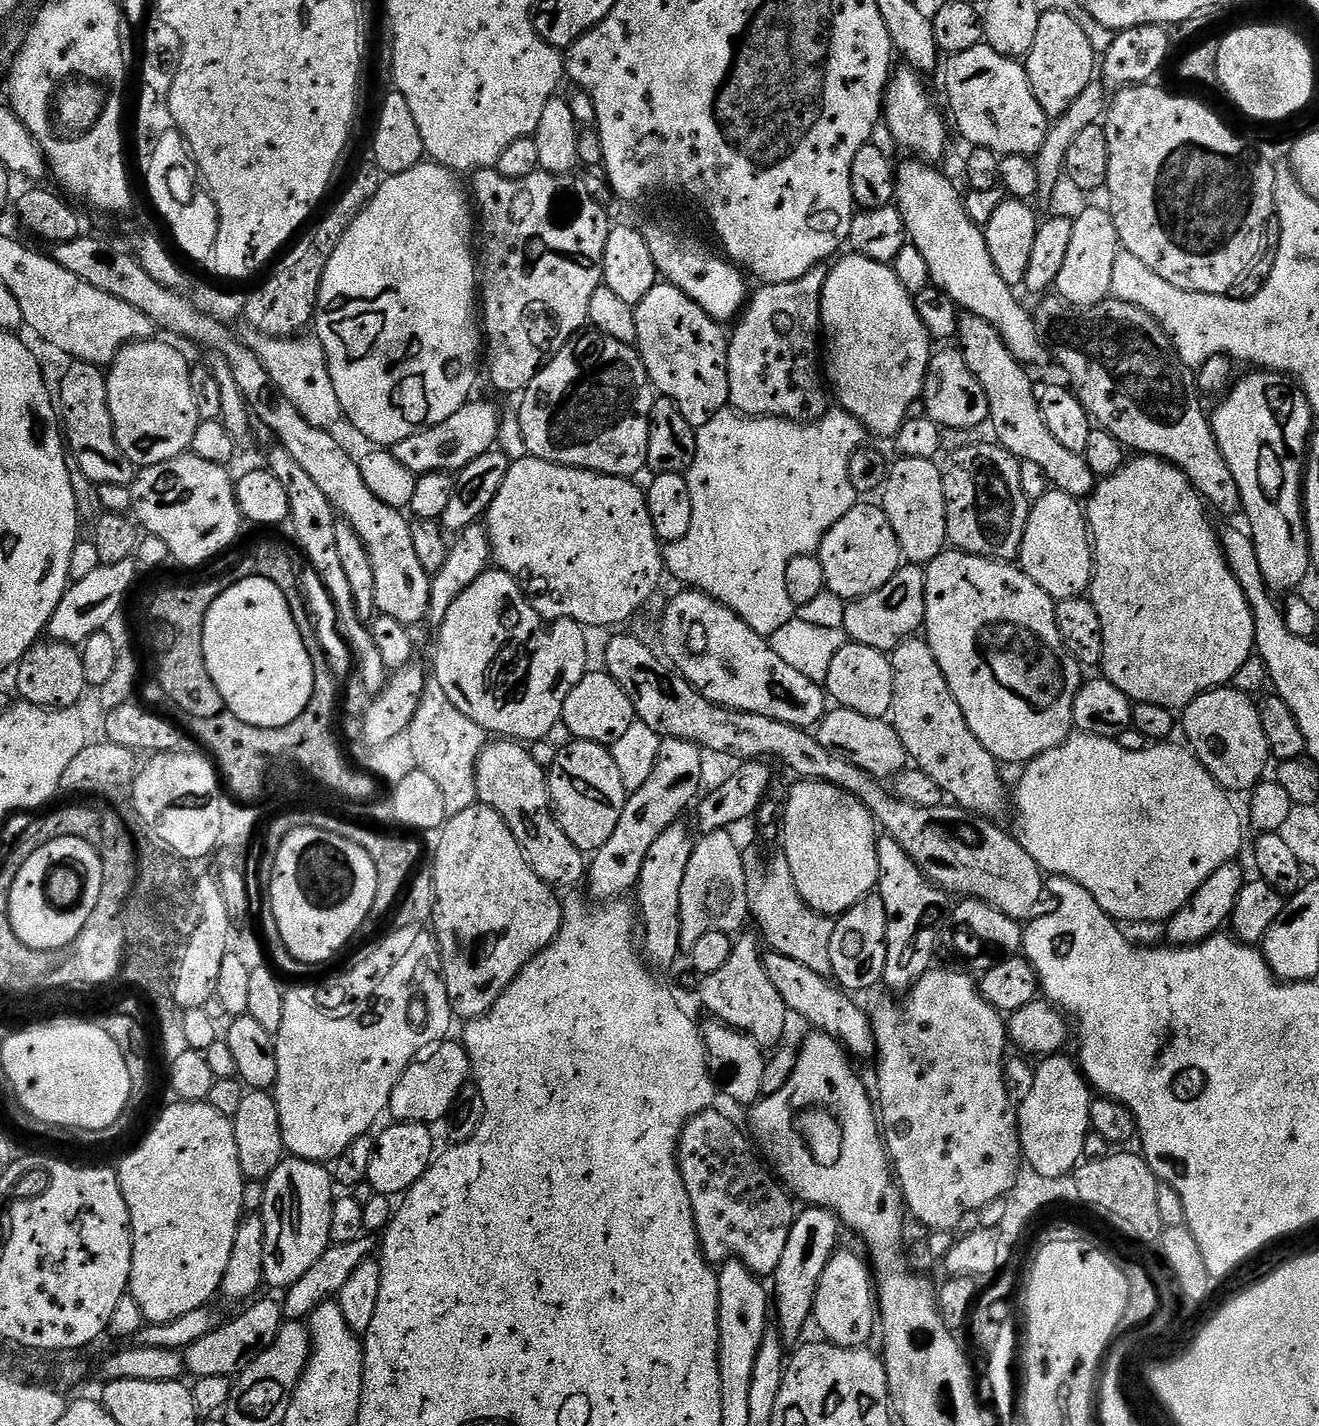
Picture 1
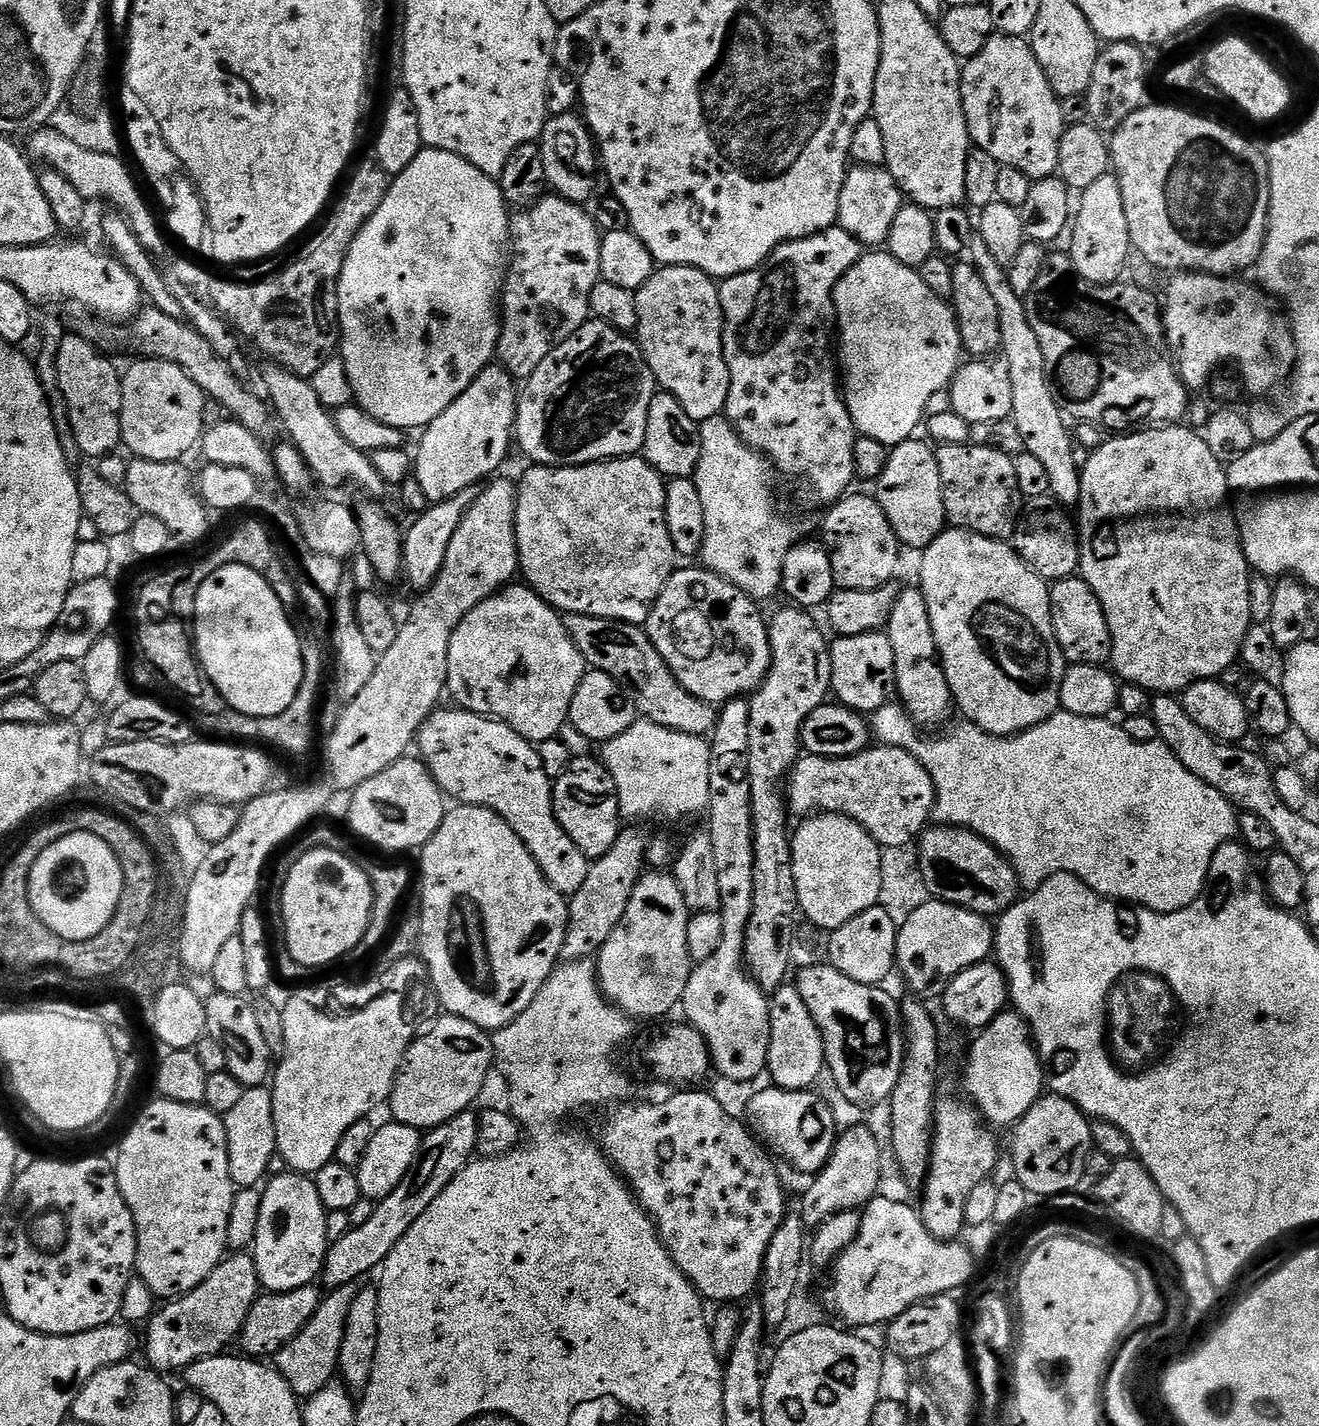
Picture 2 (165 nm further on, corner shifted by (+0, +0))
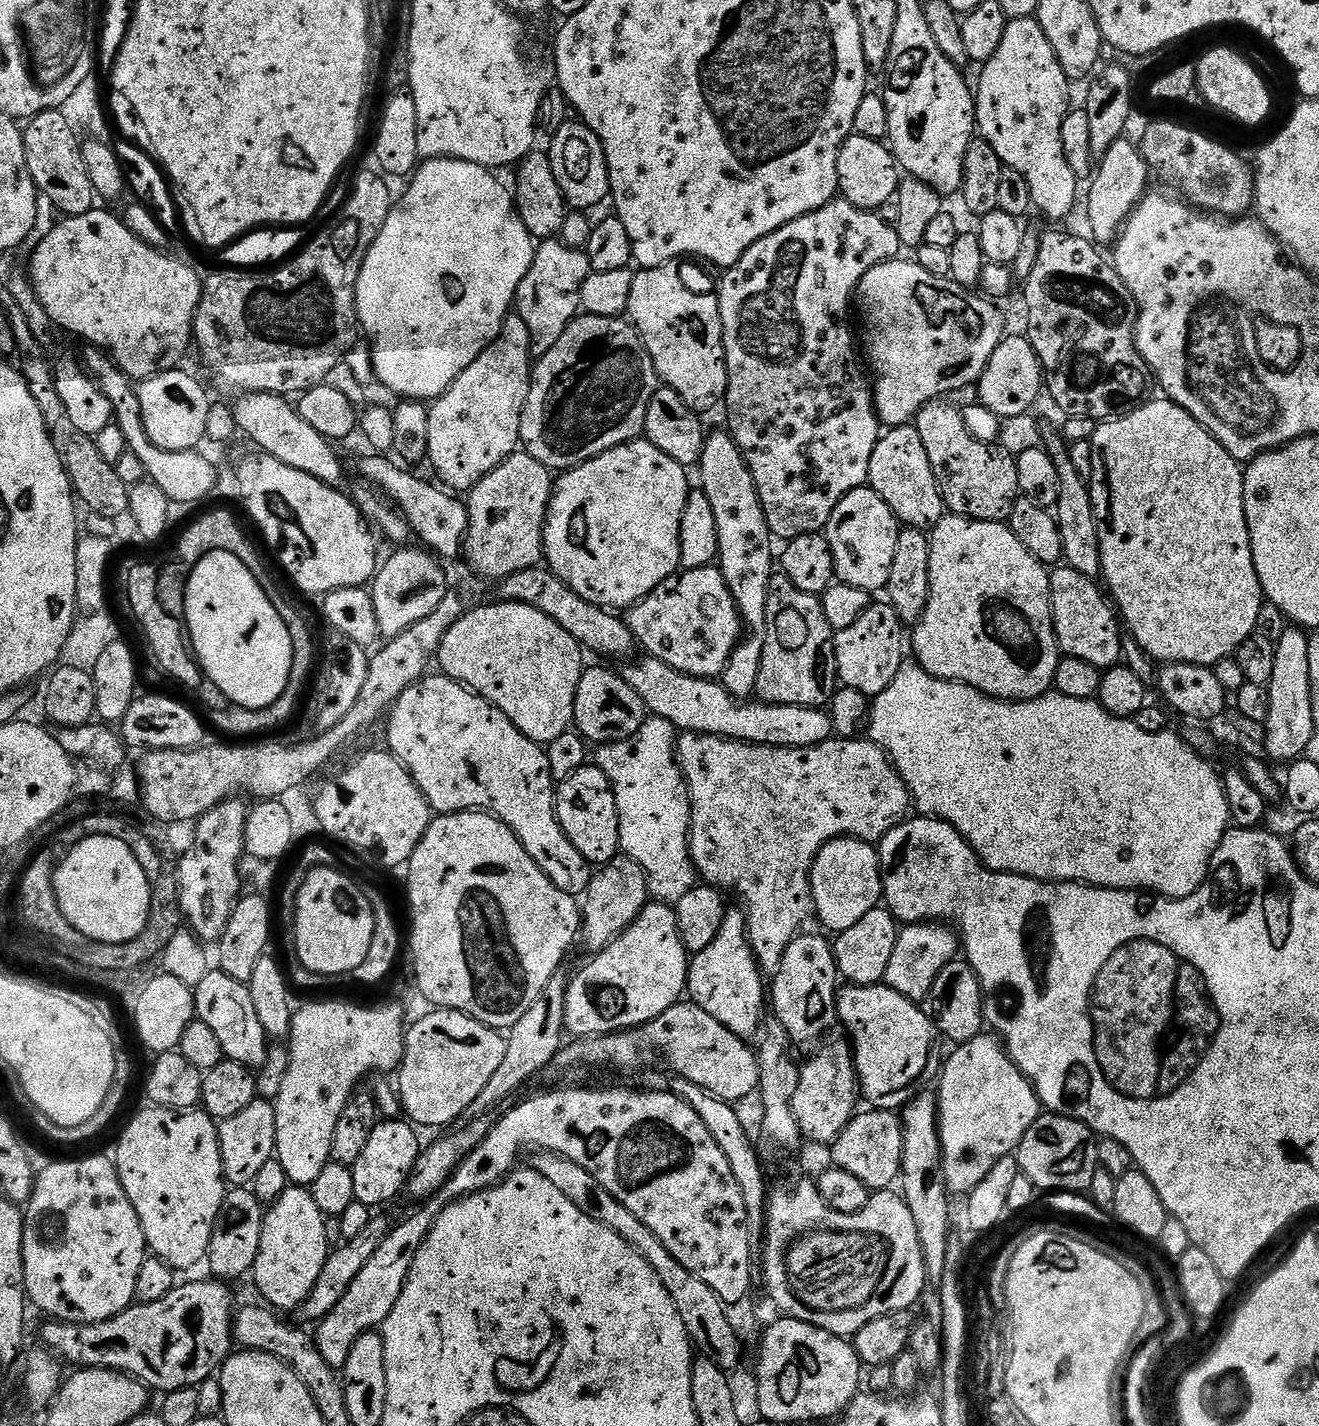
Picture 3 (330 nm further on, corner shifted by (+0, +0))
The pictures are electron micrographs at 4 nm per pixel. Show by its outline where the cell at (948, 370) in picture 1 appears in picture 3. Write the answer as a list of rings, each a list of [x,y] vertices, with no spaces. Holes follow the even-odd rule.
[[[1005,335],[1000,341],[998,350],[990,354],[990,362],[981,374],[978,385],[980,388],[980,401],[986,410],[994,410],[1001,418],[1012,418],[1015,415],[1026,415],[1033,411],[1036,399],[1045,387],[1046,377],[1044,366],[1040,363],[1040,356],[1036,347],[1028,341],[1027,335]]]

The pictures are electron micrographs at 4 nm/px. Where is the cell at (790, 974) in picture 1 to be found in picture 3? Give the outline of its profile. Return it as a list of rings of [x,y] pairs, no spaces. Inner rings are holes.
[[[883,982],[839,989],[836,1014],[839,1023],[844,1023],[843,1031],[852,1045],[859,1095],[863,1099],[865,1096],[872,1108],[903,1109],[937,1075],[938,1033],[931,1015],[920,1007],[917,1001],[898,994],[898,990]]]

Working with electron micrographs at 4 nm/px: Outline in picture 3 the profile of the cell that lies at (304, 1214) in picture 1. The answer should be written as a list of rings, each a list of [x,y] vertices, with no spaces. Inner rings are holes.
[[[288,1186],[264,1213],[262,1246],[251,1270],[251,1279],[256,1279],[257,1290],[269,1300],[265,1301],[273,1309],[299,1309],[310,1290],[314,1290],[326,1266],[329,1251],[326,1215],[319,1208],[313,1193],[304,1186]]]

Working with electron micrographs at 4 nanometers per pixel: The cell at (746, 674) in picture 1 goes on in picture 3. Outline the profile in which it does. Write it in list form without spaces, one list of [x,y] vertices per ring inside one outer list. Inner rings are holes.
[[[719,567],[689,568],[672,576],[626,612],[635,643],[674,670],[703,680],[723,677],[730,654],[740,644],[740,612]]]

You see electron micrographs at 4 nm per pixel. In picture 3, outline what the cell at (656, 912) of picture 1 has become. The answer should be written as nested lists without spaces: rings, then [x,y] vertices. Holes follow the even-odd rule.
[[[647,903],[632,924],[592,958],[593,960],[568,982],[564,1027],[571,1035],[573,1032],[573,1037],[606,1036],[610,1032],[622,1032],[649,1024],[651,1020],[658,1018],[658,1014],[666,1014],[670,1006],[681,1003],[685,995],[690,953],[684,949],[684,943],[678,934],[676,910],[671,904]]]

